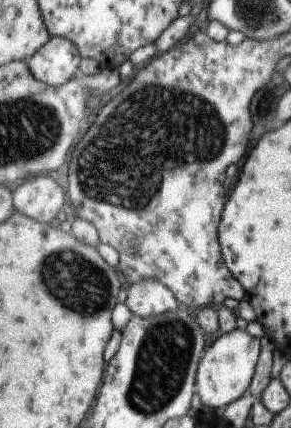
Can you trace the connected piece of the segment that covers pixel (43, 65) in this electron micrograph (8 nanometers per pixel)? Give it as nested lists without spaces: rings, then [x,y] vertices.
[[[62,37],[51,38],[27,60],[34,77],[50,86],[62,86],[73,80],[83,61],[78,45]]]

